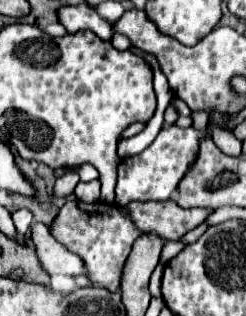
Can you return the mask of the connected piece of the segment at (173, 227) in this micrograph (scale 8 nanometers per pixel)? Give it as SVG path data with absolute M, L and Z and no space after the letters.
M174 200L164 202L132 202L122 206L134 226L142 232L154 232L164 240L178 240L182 234L202 224L212 210L184 210Z

